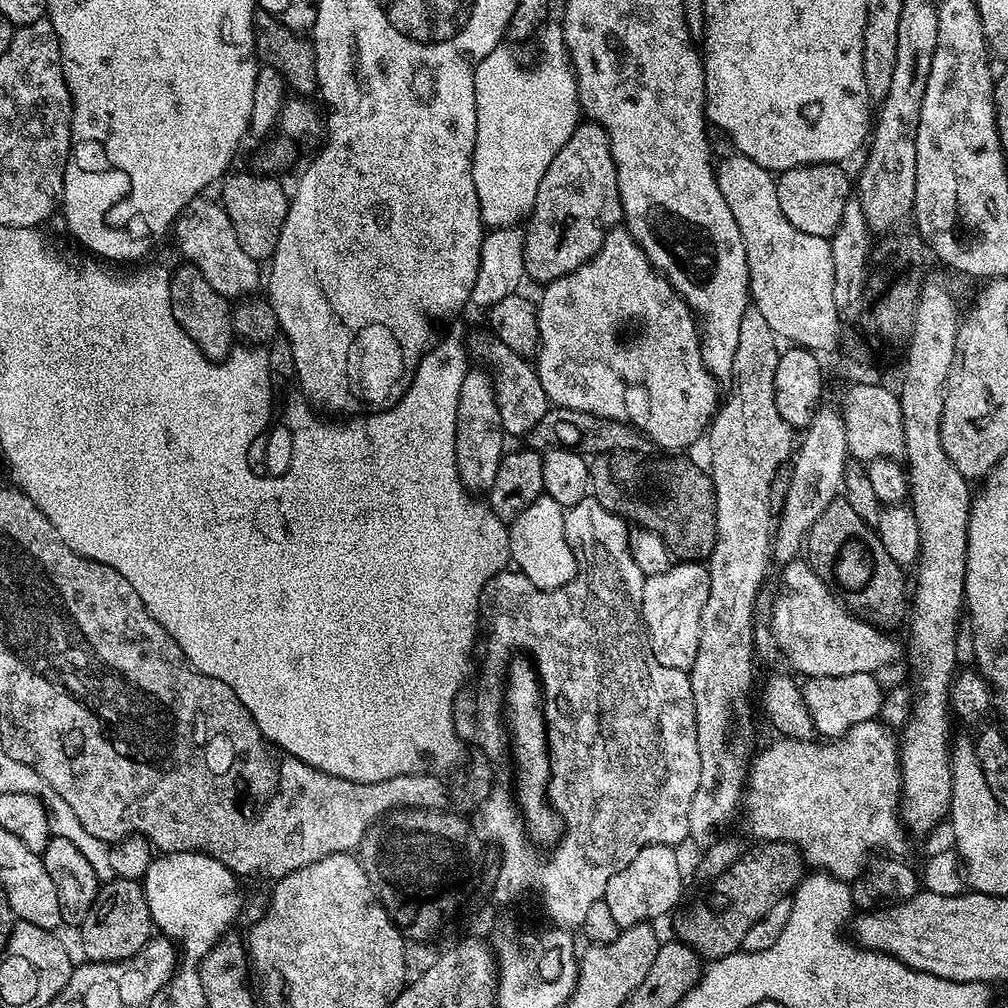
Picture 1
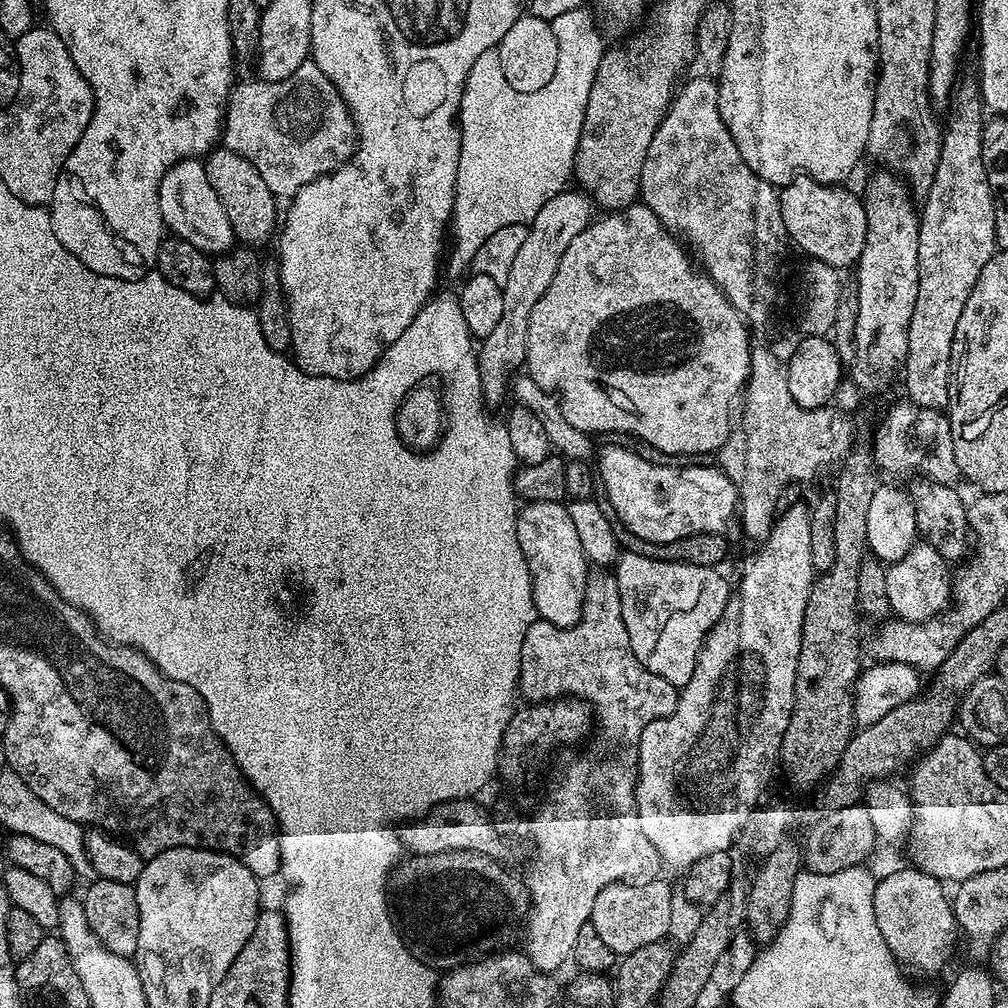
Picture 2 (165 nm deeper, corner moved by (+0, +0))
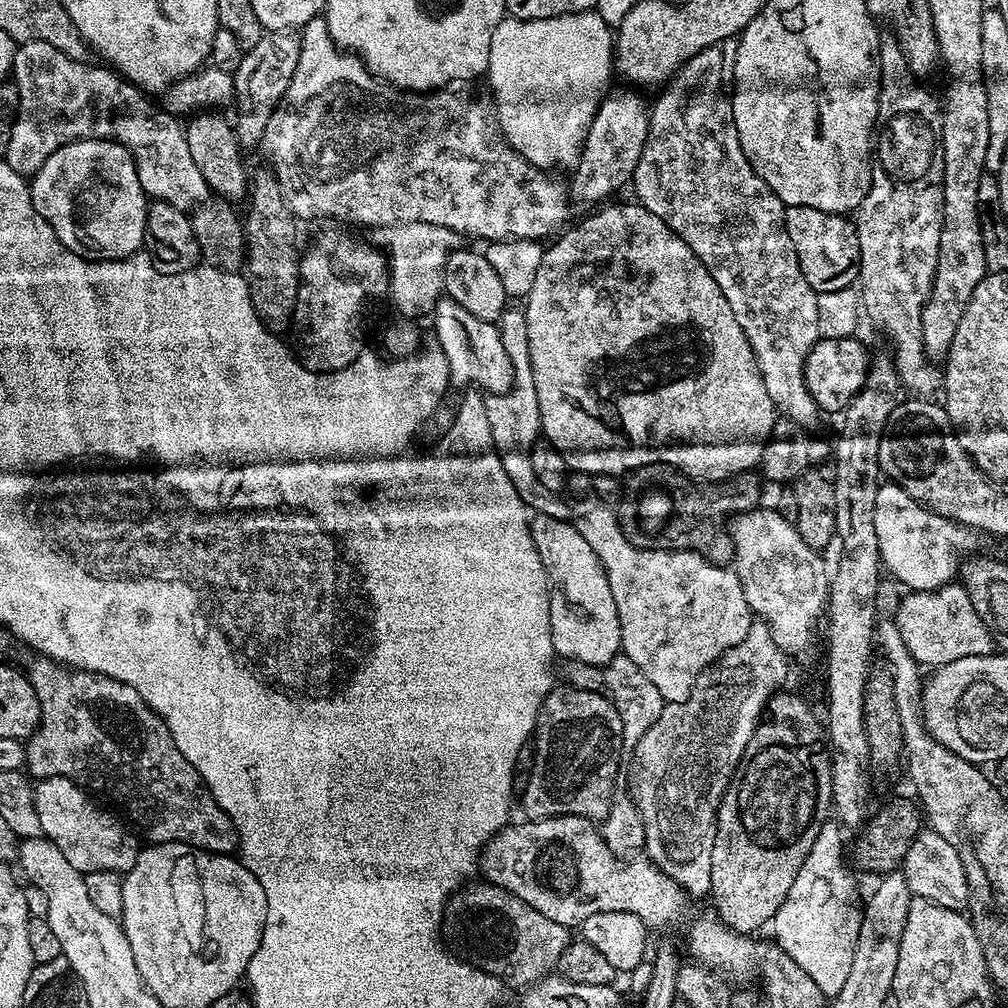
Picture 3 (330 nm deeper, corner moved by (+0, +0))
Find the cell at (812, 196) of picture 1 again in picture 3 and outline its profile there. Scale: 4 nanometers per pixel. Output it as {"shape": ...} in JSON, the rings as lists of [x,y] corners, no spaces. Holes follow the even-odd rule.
{"shape":[[[814,206],[785,207],[786,234],[794,242],[798,254],[798,266],[806,274],[806,282],[816,293],[840,291],[857,283],[860,274],[860,247],[855,223],[847,215],[826,210],[814,210]]]}

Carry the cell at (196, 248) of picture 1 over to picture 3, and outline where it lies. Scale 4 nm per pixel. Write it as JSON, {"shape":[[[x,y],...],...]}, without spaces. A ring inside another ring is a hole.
{"shape":[[[26,40],[17,47],[11,75],[18,86],[20,105],[16,111],[14,130],[10,134],[10,146],[6,146],[2,153],[4,161],[19,176],[31,178],[40,169],[42,162],[46,162],[46,158],[50,158],[50,154],[54,154],[54,150],[64,144],[72,144],[75,140],[117,140],[132,151],[145,196],[152,200],[170,202],[170,206],[185,210],[191,210],[209,199],[208,183],[198,171],[198,166],[190,154],[190,146],[186,146],[186,134],[181,121],[159,103],[151,104],[148,101],[151,99],[119,72],[108,66],[99,68],[92,63],[70,58],[62,54],[62,50],[54,50],[50,42]]]}

